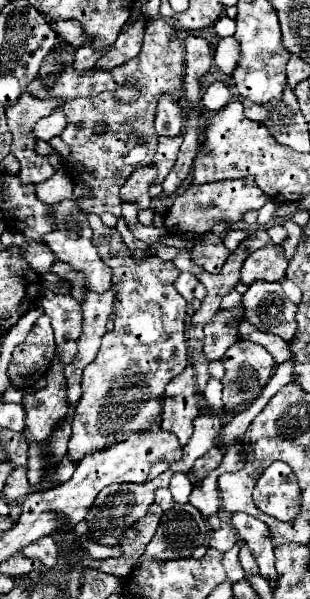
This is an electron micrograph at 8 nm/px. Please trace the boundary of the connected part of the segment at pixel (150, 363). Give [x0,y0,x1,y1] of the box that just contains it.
[68,214,188,462]

